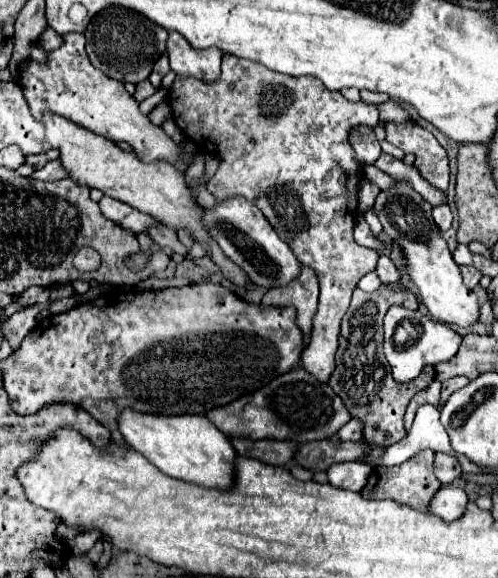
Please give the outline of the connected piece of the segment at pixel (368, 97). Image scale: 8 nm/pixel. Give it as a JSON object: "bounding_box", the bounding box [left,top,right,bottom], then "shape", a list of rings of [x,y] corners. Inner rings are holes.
{"bounding_box":[360,89,390,105],"shape":[[[362,89],[360,95],[362,95],[364,103],[372,103],[372,105],[378,105],[378,103],[384,103],[384,101],[390,99],[386,93],[374,93],[374,91],[368,91],[368,89]]]}

